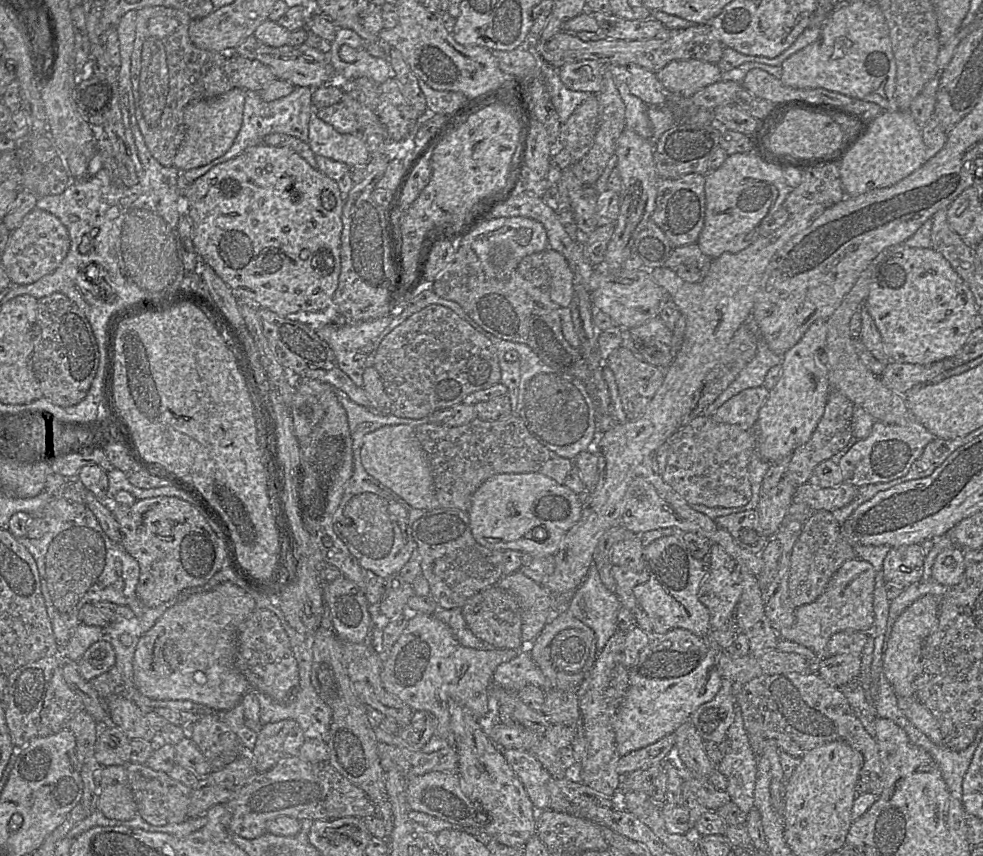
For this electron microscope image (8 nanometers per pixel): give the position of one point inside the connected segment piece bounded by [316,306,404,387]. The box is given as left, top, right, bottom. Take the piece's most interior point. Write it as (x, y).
(345, 339)

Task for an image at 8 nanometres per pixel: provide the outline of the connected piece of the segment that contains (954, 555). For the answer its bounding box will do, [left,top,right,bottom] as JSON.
[932,547,965,588]

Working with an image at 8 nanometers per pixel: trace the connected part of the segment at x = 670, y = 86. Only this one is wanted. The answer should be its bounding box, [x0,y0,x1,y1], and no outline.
[656,59,721,97]

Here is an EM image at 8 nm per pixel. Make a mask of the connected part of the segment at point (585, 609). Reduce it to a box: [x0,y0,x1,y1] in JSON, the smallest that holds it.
[563,562,621,657]

